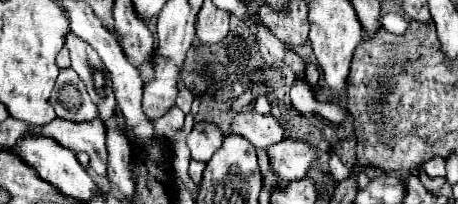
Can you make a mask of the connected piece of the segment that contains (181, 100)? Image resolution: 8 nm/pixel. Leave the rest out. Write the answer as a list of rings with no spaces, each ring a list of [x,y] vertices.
[[[182,82],[178,84],[178,88],[180,88],[180,90],[178,90],[178,100],[176,100],[176,104],[178,104],[178,108],[180,108],[184,114],[188,114],[194,96],[192,96],[192,92],[190,92]]]

